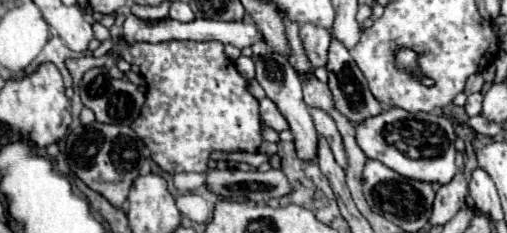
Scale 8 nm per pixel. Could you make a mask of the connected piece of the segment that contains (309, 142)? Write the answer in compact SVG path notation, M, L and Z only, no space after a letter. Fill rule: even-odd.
M272 52L272 54L256 58L256 80L264 88L266 96L278 106L282 116L288 120L290 132L294 136L296 156L300 160L304 160L304 162L312 162L316 158L316 150L318 150L318 132L316 132L314 122L310 118L308 106L306 106L306 102L302 98L300 78L298 78L298 74L294 74L294 68L290 66L290 62L282 54L278 54L278 52Z

